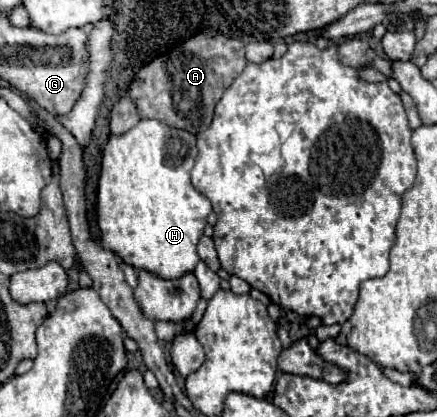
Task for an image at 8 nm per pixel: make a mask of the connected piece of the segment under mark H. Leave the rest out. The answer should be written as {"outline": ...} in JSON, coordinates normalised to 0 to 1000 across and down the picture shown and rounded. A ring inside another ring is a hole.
{"outline":[[[325,285],[284,324],[256,324],[238,353],[233,410],[224,429],[224,549],[233,592],[256,602],[275,626],[307,645],[343,650],[366,669],[407,669],[444,650],[458,626],[449,588],[467,564],[471,520],[485,487],[435,434],[435,410],[449,391],[449,329],[430,314],[384,305],[357,285]]]}

